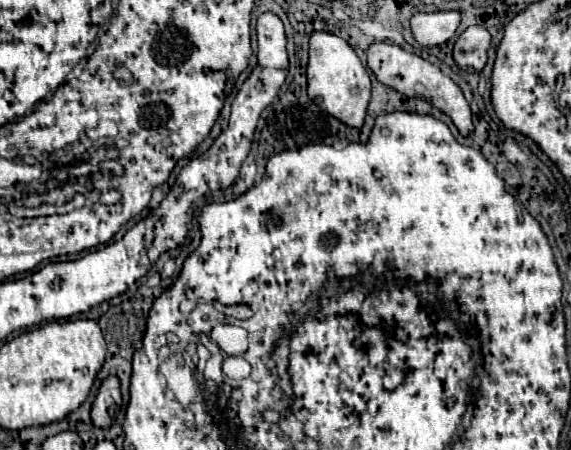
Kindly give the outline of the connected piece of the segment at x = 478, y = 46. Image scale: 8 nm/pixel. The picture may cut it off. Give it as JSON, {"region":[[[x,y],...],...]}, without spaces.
{"region":[[[485,27],[465,29],[453,47],[455,63],[467,73],[479,73],[487,63],[487,51],[491,47],[491,35]]]}

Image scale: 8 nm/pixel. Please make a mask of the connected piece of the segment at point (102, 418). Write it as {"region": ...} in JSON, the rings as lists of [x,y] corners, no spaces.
{"region":[[[109,375],[99,391],[97,391],[97,397],[93,401],[93,407],[91,407],[91,419],[97,427],[109,427],[113,423],[113,417],[115,413],[119,411],[121,407],[121,391],[119,391],[119,379],[117,375]]]}

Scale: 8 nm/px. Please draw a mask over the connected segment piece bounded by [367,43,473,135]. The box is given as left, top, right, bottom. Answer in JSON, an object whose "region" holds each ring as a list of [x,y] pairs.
{"region":[[[373,43],[369,49],[367,49],[367,65],[373,69],[373,73],[377,75],[377,79],[387,85],[387,87],[393,87],[395,91],[407,95],[407,97],[417,97],[417,91],[415,91],[415,85],[421,83],[429,89],[429,101],[441,109],[445,115],[449,115],[453,119],[453,123],[457,125],[457,129],[467,135],[473,131],[473,123],[471,123],[471,109],[469,109],[469,103],[465,101],[463,97],[463,91],[459,89],[459,85],[447,77],[437,65],[425,61],[423,57],[419,55],[413,55],[413,53],[407,53],[405,49],[401,49],[399,45],[393,45],[393,43]]]}

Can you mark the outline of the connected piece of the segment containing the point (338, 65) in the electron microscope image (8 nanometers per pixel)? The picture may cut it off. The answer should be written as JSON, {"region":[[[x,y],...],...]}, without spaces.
{"region":[[[319,31],[309,41],[309,65],[307,65],[309,97],[329,115],[337,117],[349,127],[361,127],[371,97],[371,79],[353,47],[339,35]]]}

